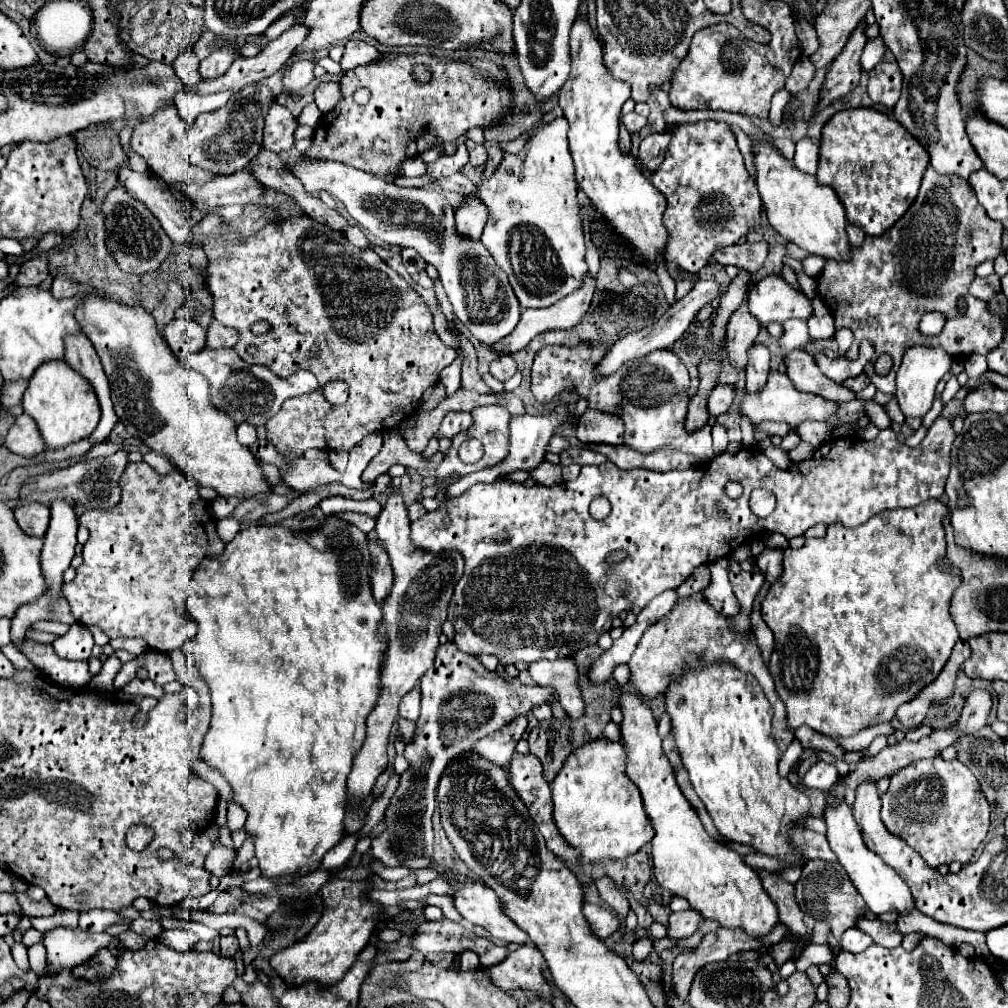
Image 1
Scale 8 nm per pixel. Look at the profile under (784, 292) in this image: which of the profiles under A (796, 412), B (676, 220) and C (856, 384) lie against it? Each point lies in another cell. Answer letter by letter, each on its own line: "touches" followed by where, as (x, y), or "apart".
A: apart
B: apart
C: apart

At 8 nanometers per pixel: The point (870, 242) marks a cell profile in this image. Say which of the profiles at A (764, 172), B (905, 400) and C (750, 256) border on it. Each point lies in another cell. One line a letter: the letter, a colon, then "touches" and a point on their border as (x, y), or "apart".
A: touches (840, 259)
B: touches (920, 344)
C: apart

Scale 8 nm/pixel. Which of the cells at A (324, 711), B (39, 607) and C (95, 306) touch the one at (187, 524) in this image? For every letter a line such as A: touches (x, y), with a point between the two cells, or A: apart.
A: touches (189, 590)
B: touches (69, 607)
C: touches (186, 474)

